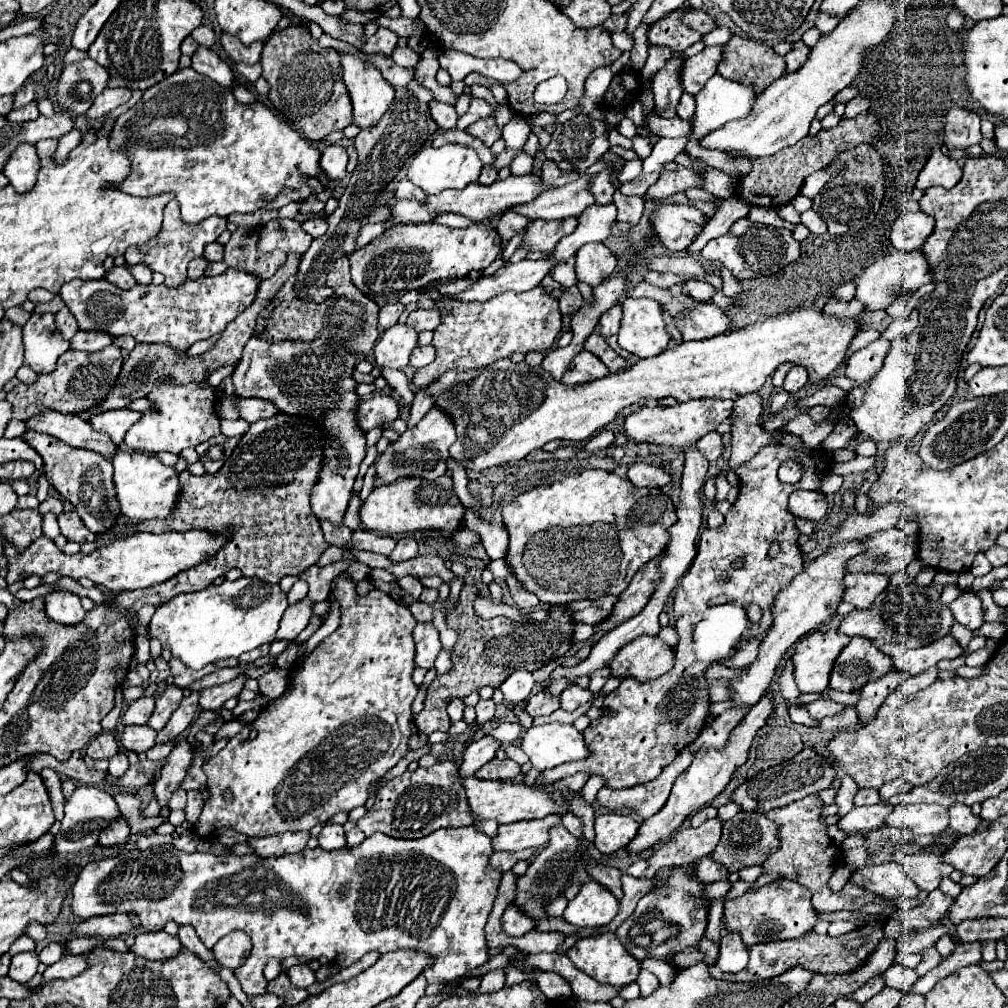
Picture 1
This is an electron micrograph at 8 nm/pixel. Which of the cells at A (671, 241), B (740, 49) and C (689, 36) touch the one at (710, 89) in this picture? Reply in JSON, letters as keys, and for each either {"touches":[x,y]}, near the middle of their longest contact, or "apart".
{"A":"apart","B":{"touches":[737,82]},"C":"apart"}

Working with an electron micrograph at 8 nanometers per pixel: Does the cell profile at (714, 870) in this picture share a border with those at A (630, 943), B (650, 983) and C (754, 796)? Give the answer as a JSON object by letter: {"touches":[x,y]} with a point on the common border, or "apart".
{"A":{"touches":[699,877]},"B":"apart","C":"apart"}

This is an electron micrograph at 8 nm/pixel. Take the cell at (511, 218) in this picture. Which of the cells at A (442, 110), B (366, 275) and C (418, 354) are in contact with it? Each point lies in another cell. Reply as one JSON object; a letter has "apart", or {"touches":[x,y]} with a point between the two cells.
{"A":"apart","B":{"touches":[499,233]},"C":"apart"}

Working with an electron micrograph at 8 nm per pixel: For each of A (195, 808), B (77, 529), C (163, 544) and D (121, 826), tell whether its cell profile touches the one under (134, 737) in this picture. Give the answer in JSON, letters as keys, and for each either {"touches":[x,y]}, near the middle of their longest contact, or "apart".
{"A":"apart","B":"apart","C":"apart","D":"apart"}

